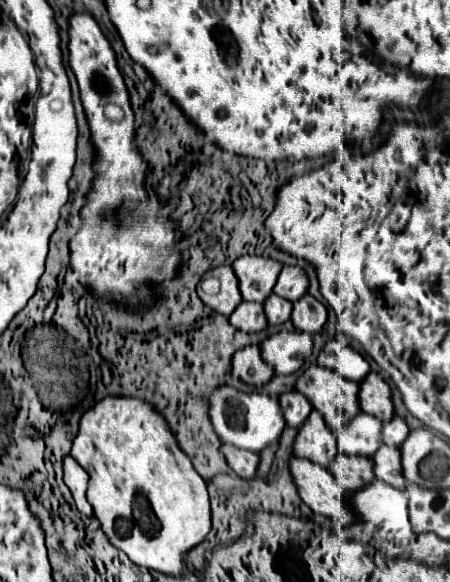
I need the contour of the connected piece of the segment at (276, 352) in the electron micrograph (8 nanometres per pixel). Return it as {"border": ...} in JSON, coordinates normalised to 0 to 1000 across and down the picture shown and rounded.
{"border":[[[624,569],[593,579],[580,593],[584,617],[607,627],[611,644],[656,641],[696,607],[696,576],[678,569]]]}

